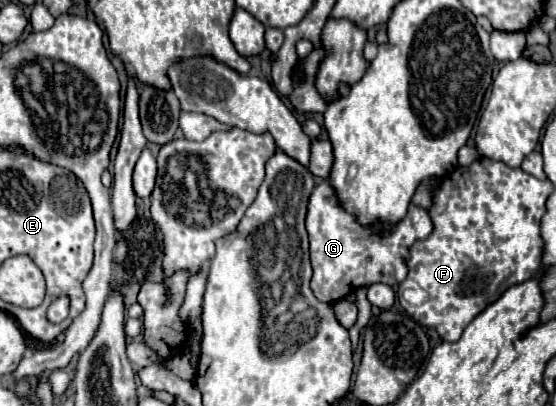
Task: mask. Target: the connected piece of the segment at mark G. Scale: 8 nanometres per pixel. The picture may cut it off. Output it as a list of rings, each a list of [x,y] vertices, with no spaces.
[[[322,180],[310,194],[306,230],[310,238],[312,264],[310,288],[320,302],[334,304],[346,298],[356,288],[366,288],[376,282],[388,286],[400,284],[408,276],[406,260],[410,254],[410,246],[416,240],[424,240],[432,232],[432,220],[426,208],[410,204],[408,214],[400,222],[396,222],[388,234],[384,232],[384,224],[380,222],[372,226],[362,226],[356,216],[342,206],[332,184],[328,180]]]

